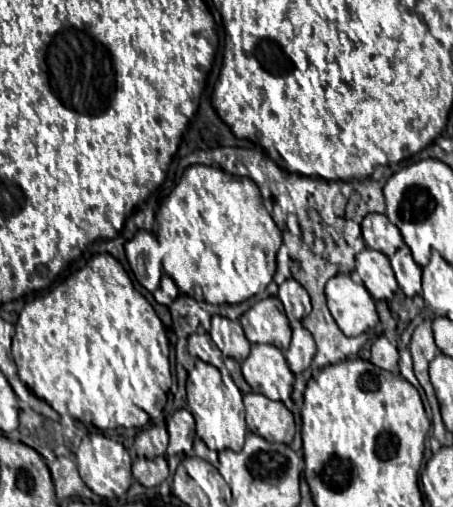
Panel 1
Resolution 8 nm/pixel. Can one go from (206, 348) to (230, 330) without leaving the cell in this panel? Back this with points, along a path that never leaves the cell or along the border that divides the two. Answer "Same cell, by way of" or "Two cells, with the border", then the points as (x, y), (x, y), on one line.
Two cells, with the border (208, 332), (216, 347), (218, 347), (218, 349), (222, 351), (222, 355), (224, 355), (224, 358)

